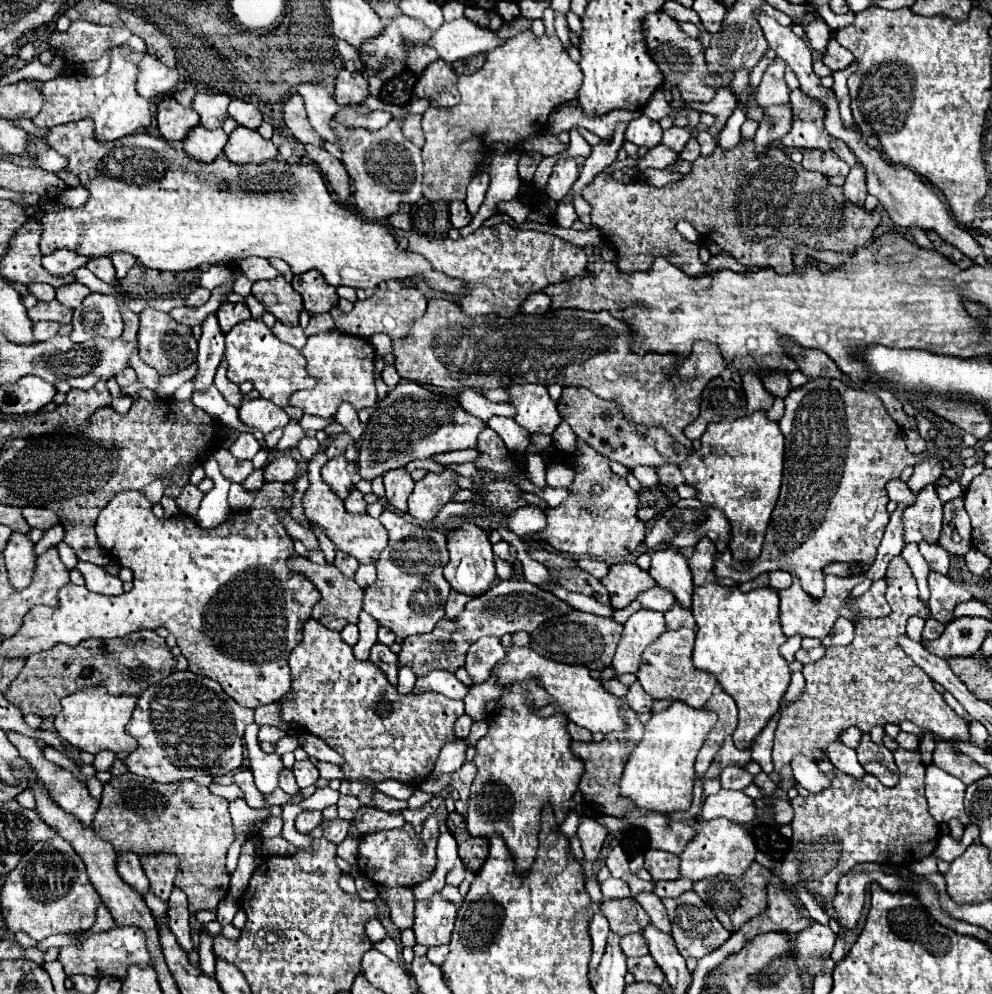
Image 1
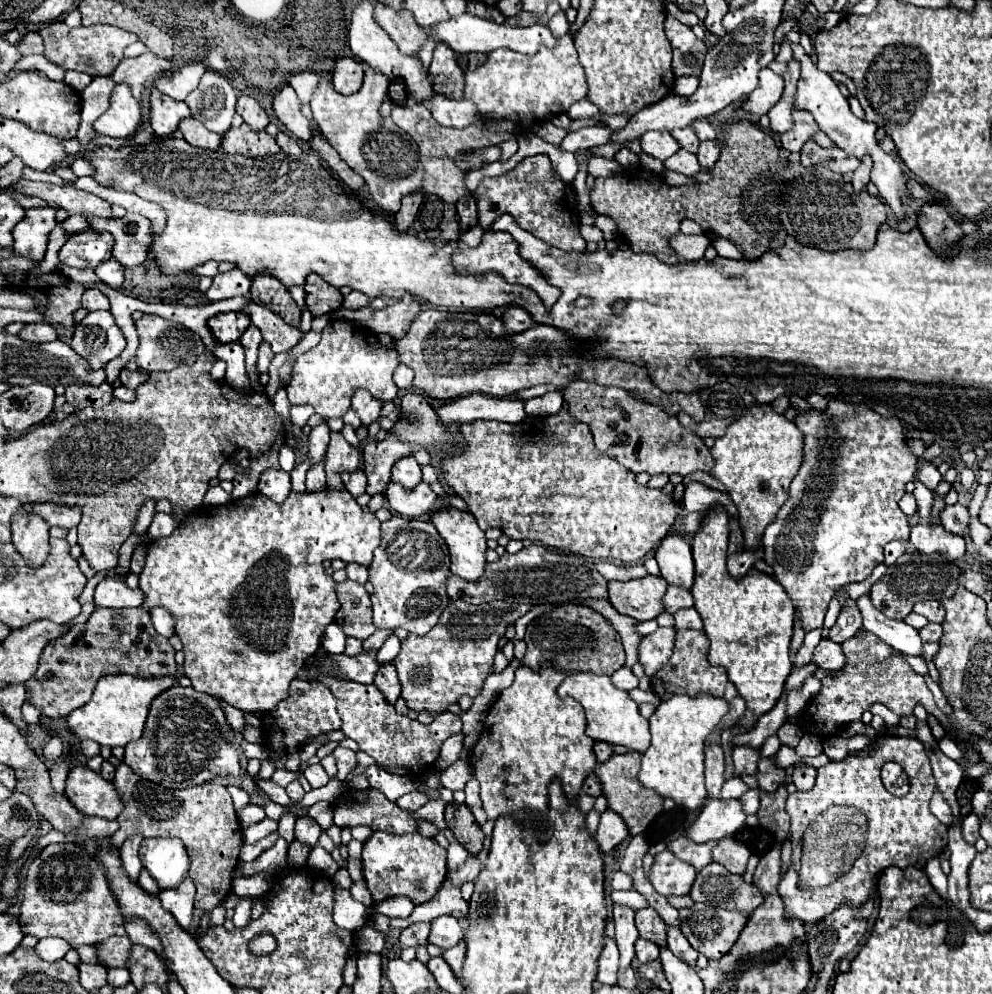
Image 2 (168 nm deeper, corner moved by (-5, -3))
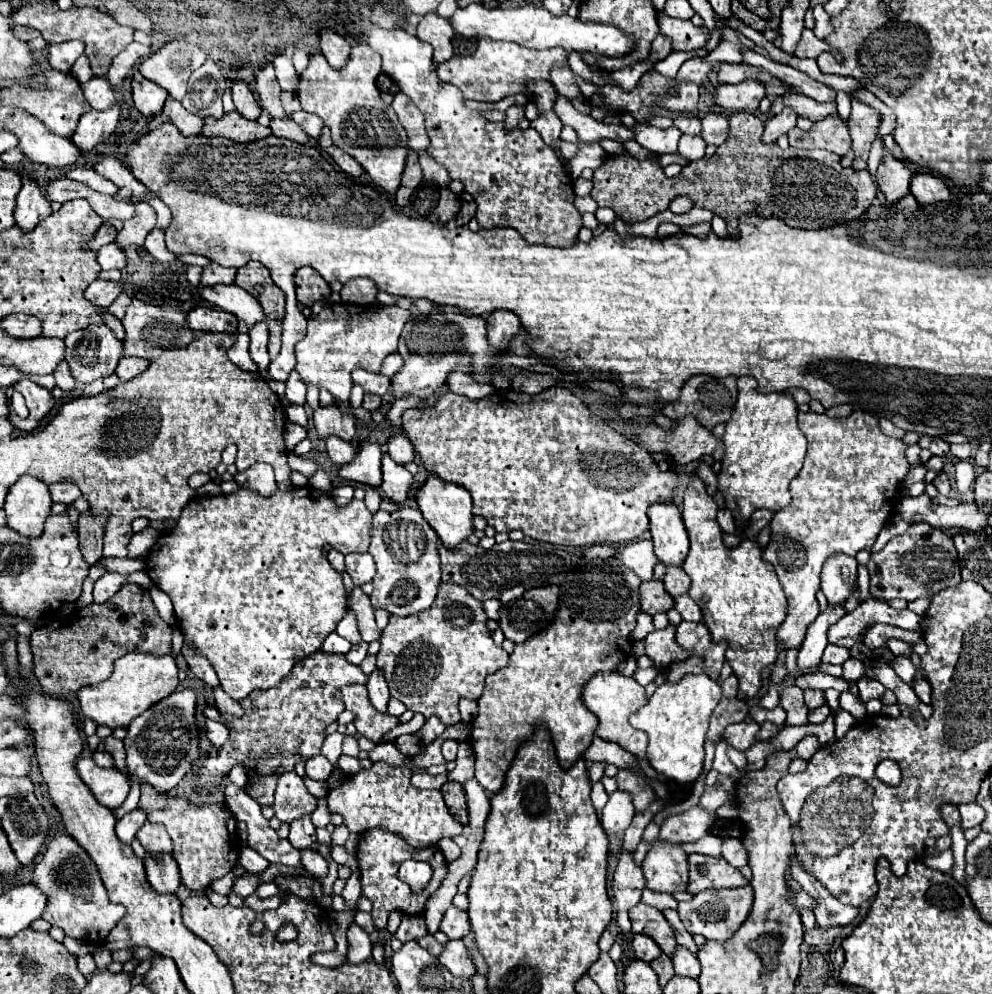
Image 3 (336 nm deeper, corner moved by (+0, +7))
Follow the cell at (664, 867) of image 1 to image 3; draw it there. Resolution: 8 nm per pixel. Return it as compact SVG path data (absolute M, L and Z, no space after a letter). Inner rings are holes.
M653 842L643 864L645 886L653 892L683 892L687 888L687 854L679 844Z

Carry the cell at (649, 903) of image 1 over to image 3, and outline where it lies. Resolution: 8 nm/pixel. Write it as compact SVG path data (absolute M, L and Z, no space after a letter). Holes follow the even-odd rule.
M677 946L675 948L675 952L673 952L673 966L675 966L675 972L681 974L681 976L697 978L699 972L701 972L697 956L693 956L693 952L689 952L683 946Z

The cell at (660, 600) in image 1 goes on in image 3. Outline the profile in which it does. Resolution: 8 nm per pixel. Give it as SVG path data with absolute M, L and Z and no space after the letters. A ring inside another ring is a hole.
M669 566L669 568L667 568L667 574L665 574L665 578L663 578L663 584L665 584L665 590L667 590L673 598L677 598L677 596L681 596L681 594L687 594L689 588L691 588L689 576L685 574L683 568L677 568L677 566Z

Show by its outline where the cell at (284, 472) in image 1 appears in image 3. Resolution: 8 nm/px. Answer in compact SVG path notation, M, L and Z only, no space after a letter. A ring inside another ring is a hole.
M257 462L249 470L237 472L235 482L241 488L249 488L249 490L259 492L261 496L273 496L277 492L277 482L275 482L273 468L265 462Z

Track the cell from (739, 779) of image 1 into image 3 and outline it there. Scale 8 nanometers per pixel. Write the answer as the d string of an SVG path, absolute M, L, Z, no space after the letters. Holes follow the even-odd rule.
M739 722L739 724L731 724L725 728L725 734L723 734L723 740L733 746L735 750L749 750L755 742L757 742L757 732L759 732L759 724L751 722L751 724L745 724L745 722Z

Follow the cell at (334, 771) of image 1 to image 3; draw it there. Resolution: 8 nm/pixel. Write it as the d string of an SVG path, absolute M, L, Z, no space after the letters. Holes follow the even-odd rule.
M333 732L325 738L323 742L323 748L321 748L321 754L331 762L331 764L337 764L339 756L341 756L341 742L343 742L343 734L339 732Z

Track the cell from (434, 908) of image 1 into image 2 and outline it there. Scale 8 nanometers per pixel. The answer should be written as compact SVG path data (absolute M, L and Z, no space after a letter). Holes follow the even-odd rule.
M438 916L432 920L432 932L430 932L430 944L436 944L444 950L456 946L464 938L464 930L460 922L454 916Z

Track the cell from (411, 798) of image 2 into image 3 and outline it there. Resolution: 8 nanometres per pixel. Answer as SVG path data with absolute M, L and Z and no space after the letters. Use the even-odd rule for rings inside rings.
M415 772L413 776L411 776L411 784L415 786L415 788L441 788L443 784L447 782L447 774L439 774L439 776L431 776L431 774L427 774L427 772Z

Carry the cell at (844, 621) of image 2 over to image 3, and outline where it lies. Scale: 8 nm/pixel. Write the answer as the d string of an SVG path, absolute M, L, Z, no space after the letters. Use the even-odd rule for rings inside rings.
M833 556L825 562L825 570L821 574L821 592L827 596L831 608L845 606L847 598L857 584L857 560L851 556Z

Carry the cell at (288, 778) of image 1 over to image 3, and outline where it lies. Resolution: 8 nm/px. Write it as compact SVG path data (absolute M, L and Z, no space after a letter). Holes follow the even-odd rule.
M283 772L277 782L273 812L281 822L291 824L301 814L311 814L317 806L315 796L311 796L297 772Z

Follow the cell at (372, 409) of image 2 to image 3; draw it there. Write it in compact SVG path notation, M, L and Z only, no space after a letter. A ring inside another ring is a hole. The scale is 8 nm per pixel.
M353 370L351 378L353 378L353 384L361 386L367 394L377 394L377 396L385 396L391 386L391 380L387 376L369 374L367 370Z

